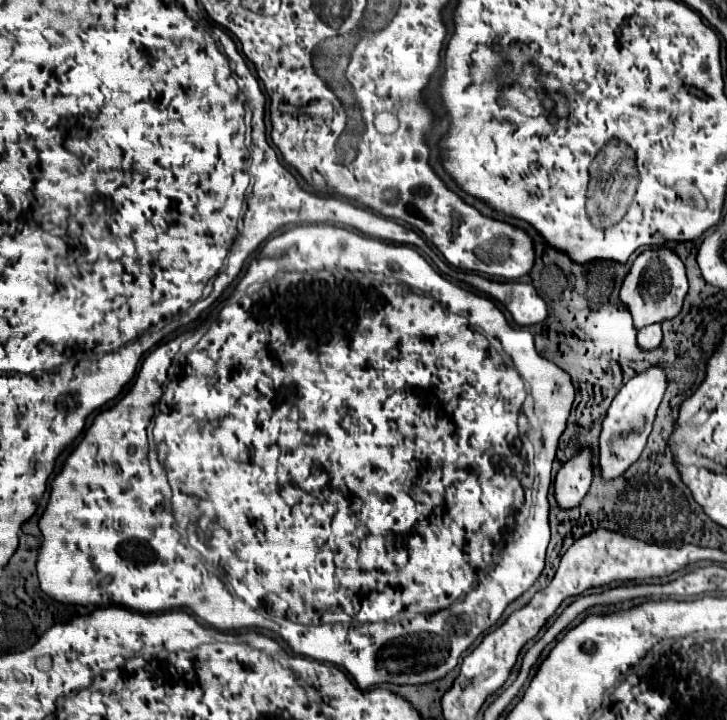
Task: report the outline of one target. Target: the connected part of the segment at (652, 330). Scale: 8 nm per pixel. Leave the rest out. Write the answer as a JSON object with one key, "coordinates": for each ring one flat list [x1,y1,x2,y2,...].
{"coordinates":[[651,323,649,327,643,327,637,335,637,343,643,347,643,349,655,349,659,347,663,339,663,331,661,331,661,323]]}

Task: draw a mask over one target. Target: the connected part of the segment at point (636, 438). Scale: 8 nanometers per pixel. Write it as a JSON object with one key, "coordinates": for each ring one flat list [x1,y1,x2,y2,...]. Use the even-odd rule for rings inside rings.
{"coordinates":[[661,363,647,367,643,373,635,375,621,387,621,391,617,393,607,411,599,439,599,465,605,479,623,475,639,459,647,443,647,435,651,433,655,411,663,399,665,389,667,389,667,373]]}

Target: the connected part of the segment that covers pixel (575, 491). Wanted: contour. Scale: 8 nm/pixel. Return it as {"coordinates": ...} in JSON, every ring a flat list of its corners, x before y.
{"coordinates":[[581,447,569,461,561,463,555,477,555,499,561,507,577,507,587,495,593,481,593,451,591,447]]}

